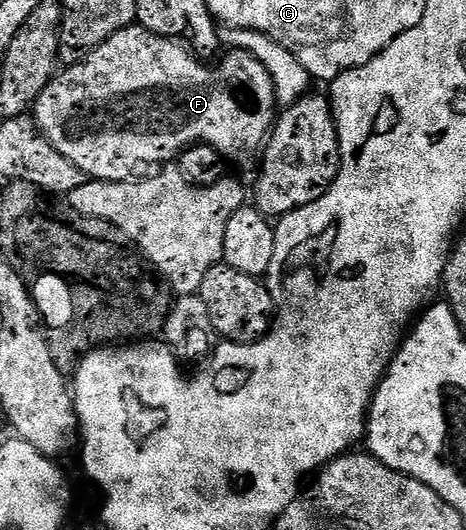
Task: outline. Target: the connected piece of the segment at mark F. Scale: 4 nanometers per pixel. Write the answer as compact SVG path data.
M141 26L125 28L116 34L112 34L112 38L108 38L108 42L104 42L96 50L89 52L81 62L69 65L65 70L62 70L66 72L59 71L57 75L55 75L48 87L40 94L38 101L34 103L32 109L34 122L50 145L58 150L64 158L68 158L68 162L72 162L72 166L76 166L80 169L83 177L91 180L121 182L135 179L135 177L139 175L137 172L140 171L141 168L150 168L146 170L154 170L159 166L169 165L171 162L177 161L178 157L181 156L187 148L192 148L196 144L207 144L208 146L212 146L224 158L231 158L230 156L246 156L249 152L254 151L257 153L259 149L266 144L267 137L270 135L271 128L274 127L276 119L274 79L265 72L262 63L252 54L239 52L237 50L230 50L227 51L227 53L226 57L223 55L221 59L217 61L219 64L216 65L215 68L209 68L209 66L206 65L209 63L203 62L190 51L189 47L183 46L179 41L170 40L166 36L157 36Z

